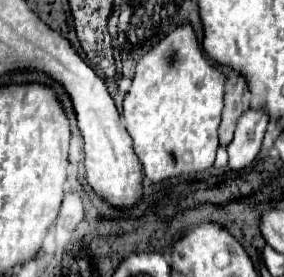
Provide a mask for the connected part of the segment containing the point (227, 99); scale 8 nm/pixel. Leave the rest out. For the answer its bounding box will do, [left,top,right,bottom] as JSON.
[218,76,250,144]

